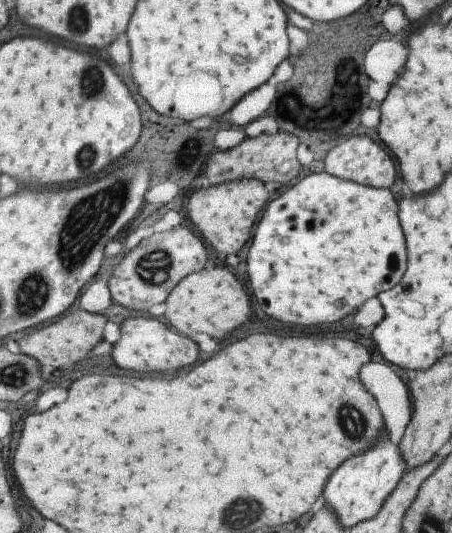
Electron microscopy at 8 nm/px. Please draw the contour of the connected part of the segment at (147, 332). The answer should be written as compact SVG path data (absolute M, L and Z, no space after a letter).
M151 315L148 317L128 317L122 327L121 339L114 345L111 356L115 363L127 371L137 373L161 373L161 371L175 371L181 367L189 367L199 361L201 353L195 341L183 335L175 335L175 329L163 325Z

